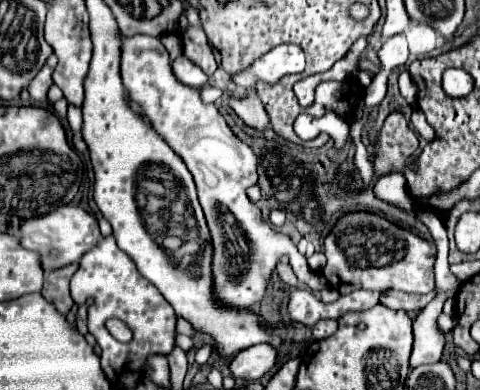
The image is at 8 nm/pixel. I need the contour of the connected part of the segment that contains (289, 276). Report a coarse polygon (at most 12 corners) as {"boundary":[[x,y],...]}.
{"boundary":[[278,264],[278,276],[288,286],[298,286],[294,270]]}

